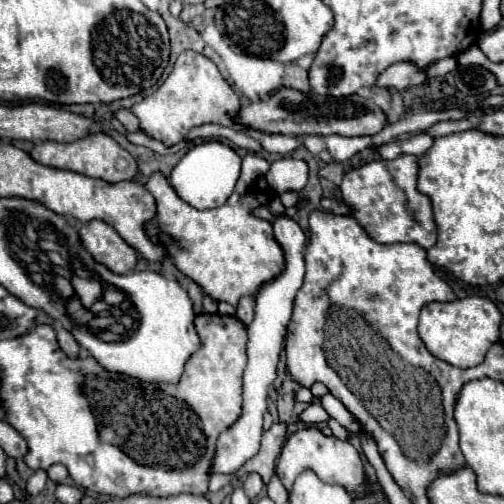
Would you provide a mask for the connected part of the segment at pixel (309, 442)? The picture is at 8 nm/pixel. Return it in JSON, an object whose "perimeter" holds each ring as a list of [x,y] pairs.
{"perimeter":[[[307,427],[289,435],[277,461],[277,477],[281,479],[287,491],[291,491],[295,477],[305,469],[315,471],[315,475],[325,475],[325,481],[329,483],[343,486],[352,498],[363,499],[366,494],[367,473],[359,451],[349,441],[341,441],[333,435],[323,435],[317,427]]]}

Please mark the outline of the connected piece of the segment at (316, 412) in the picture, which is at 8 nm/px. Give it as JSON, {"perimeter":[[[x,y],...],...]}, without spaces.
{"perimeter":[[[313,401],[305,411],[303,411],[303,421],[307,423],[327,423],[329,421],[329,413],[323,409],[323,405],[319,401]]]}

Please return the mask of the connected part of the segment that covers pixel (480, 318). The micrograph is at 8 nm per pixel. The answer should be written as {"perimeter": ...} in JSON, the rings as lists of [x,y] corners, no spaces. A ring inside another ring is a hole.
{"perimeter":[[[465,297],[451,303],[429,303],[421,311],[419,337],[437,359],[455,367],[475,367],[485,359],[489,347],[499,339],[501,319],[503,315],[495,303],[483,297]]]}

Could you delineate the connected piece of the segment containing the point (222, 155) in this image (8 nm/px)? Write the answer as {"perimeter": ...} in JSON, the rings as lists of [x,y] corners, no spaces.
{"perimeter":[[[209,141],[195,145],[185,153],[185,157],[171,171],[169,183],[185,203],[191,203],[195,209],[211,209],[221,207],[231,197],[235,183],[239,179],[239,169],[241,157],[231,147],[219,141]]]}

